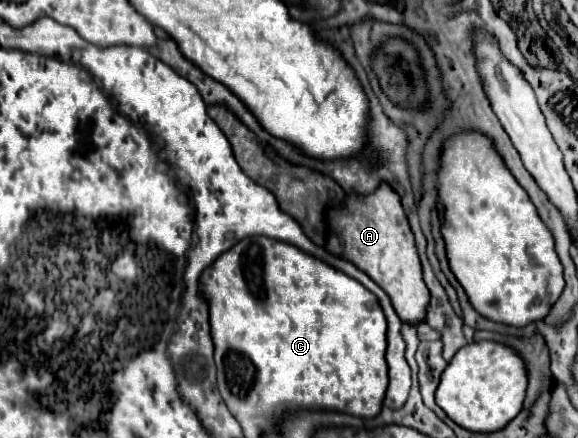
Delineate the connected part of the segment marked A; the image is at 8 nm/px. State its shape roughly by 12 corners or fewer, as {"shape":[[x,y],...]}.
{"shape":[[346,195],[328,249],[426,319],[430,291],[400,197]]}

